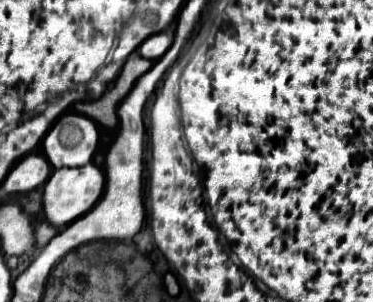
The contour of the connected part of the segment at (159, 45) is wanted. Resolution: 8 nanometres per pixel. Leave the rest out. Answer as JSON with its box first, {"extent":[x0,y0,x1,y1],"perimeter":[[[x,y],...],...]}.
{"extent":[137,24,175,60],"perimeter":[[[169,24],[163,32],[149,36],[149,38],[137,48],[139,56],[143,56],[143,58],[147,58],[147,60],[159,60],[159,58],[169,50],[169,46],[171,46],[171,42],[173,42],[173,34],[175,34],[175,24]]]}

